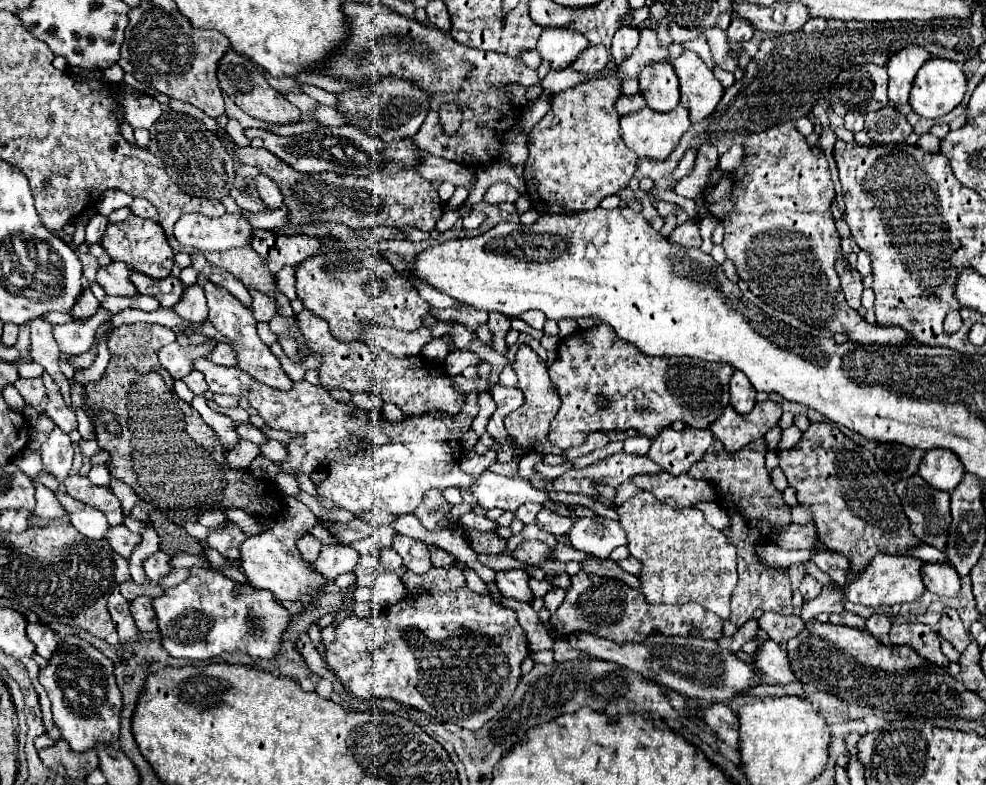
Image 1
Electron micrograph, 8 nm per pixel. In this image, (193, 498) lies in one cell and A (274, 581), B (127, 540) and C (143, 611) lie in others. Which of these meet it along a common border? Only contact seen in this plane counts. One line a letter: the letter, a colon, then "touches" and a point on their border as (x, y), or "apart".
A: touches (282, 508)
B: apart
C: apart

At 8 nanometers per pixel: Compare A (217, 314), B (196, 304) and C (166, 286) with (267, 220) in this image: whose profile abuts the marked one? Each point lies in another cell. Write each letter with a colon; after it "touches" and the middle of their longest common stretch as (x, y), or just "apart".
A: apart
B: apart
C: apart

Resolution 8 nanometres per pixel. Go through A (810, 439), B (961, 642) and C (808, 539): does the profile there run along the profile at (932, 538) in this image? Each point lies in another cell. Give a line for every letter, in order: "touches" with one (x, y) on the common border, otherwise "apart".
A: touches (905, 514)
B: apart
C: apart

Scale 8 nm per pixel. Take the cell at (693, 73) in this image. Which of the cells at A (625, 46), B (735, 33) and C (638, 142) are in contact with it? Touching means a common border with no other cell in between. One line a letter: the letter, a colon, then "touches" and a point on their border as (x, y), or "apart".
A: apart
B: apart
C: touches (688, 112)

